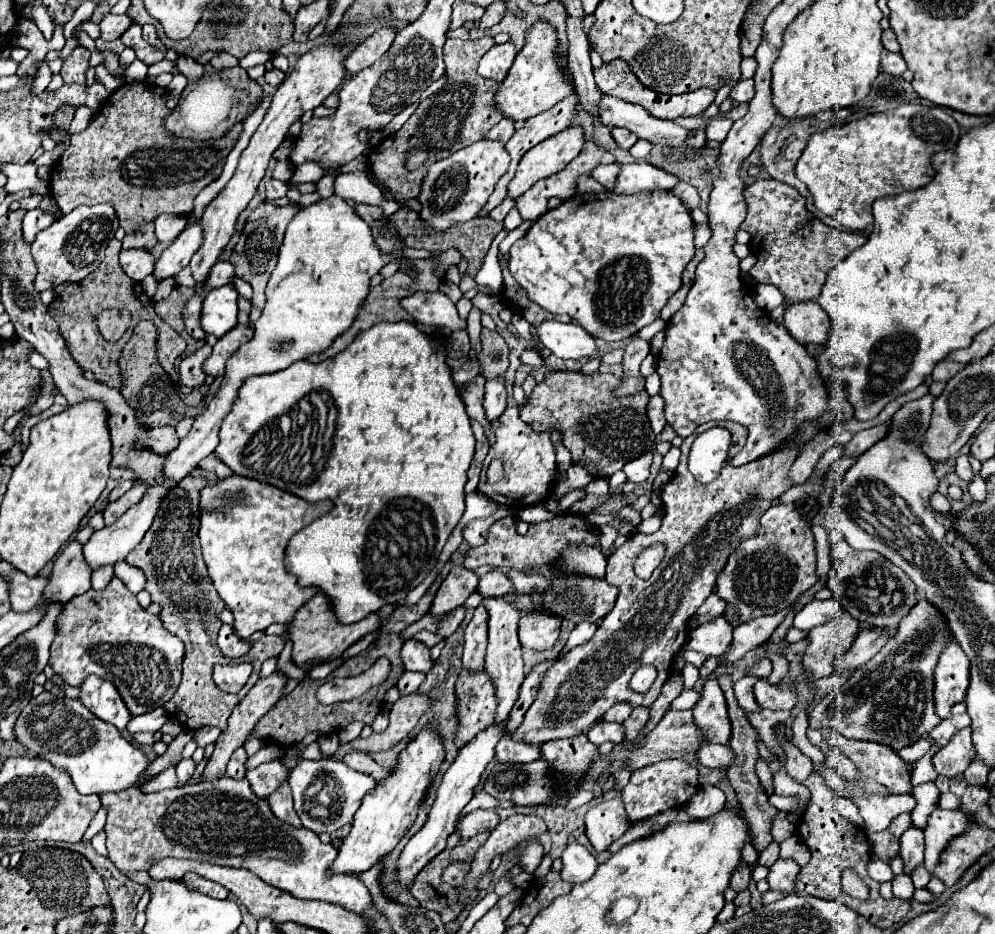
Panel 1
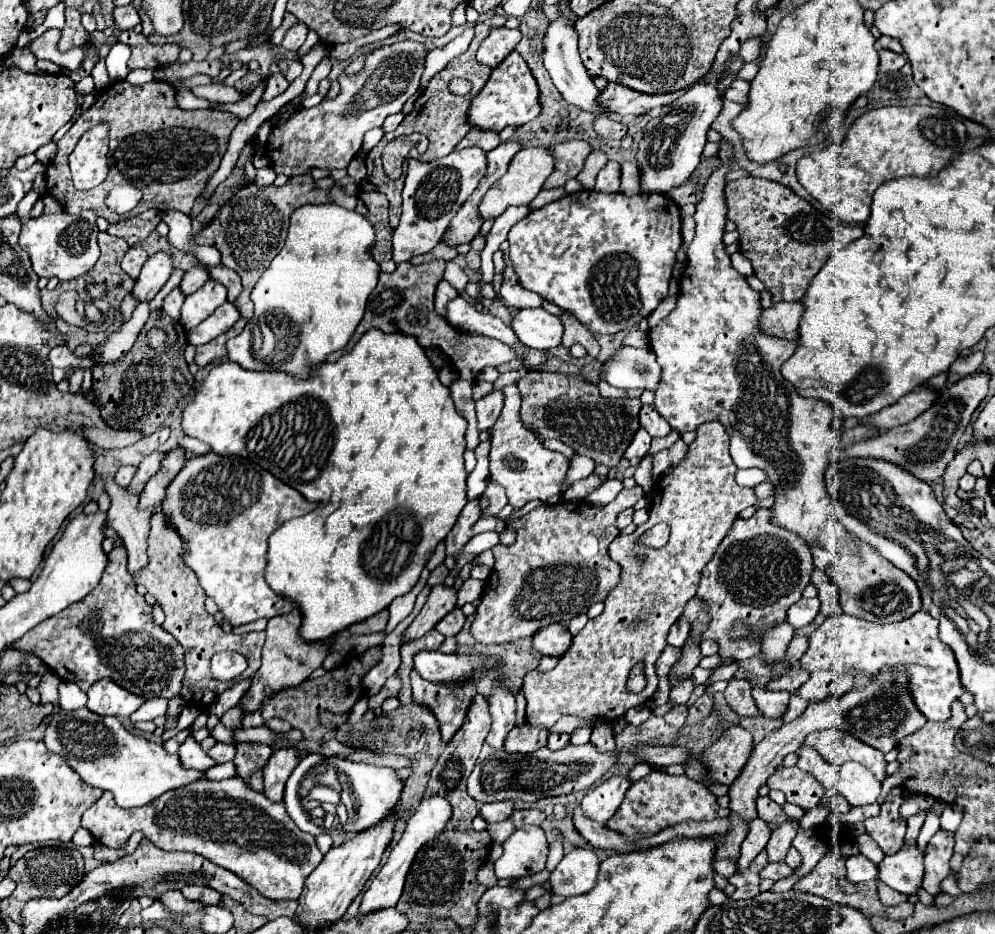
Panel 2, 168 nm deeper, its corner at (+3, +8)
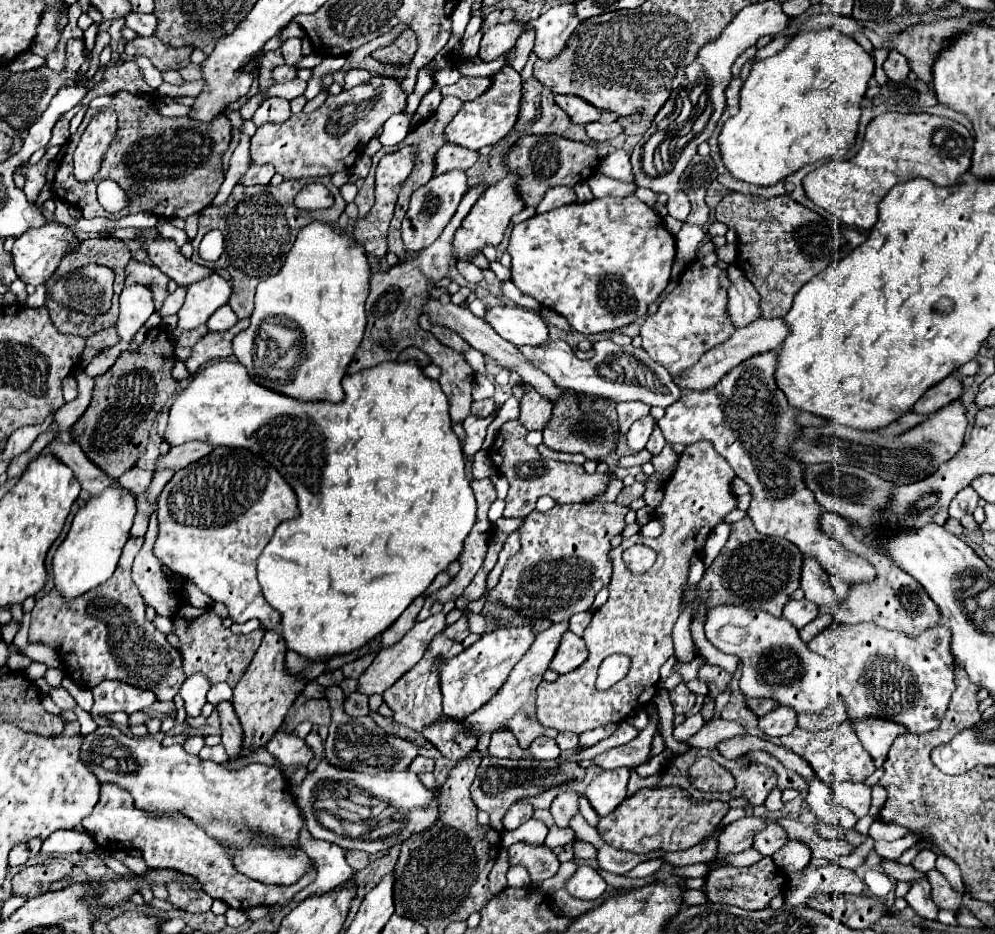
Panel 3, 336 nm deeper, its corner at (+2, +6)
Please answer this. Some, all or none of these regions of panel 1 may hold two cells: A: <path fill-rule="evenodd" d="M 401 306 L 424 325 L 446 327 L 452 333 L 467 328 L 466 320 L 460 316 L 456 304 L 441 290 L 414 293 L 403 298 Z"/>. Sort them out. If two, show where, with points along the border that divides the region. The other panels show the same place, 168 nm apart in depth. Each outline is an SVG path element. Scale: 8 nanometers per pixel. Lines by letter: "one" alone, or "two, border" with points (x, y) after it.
A: one

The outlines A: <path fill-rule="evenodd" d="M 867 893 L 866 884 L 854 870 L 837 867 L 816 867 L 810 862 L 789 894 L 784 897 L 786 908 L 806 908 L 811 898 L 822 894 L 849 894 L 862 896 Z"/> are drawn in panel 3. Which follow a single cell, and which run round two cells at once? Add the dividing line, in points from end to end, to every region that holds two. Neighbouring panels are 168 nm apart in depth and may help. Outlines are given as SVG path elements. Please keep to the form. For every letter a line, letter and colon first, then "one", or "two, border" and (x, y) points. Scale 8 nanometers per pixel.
A: one

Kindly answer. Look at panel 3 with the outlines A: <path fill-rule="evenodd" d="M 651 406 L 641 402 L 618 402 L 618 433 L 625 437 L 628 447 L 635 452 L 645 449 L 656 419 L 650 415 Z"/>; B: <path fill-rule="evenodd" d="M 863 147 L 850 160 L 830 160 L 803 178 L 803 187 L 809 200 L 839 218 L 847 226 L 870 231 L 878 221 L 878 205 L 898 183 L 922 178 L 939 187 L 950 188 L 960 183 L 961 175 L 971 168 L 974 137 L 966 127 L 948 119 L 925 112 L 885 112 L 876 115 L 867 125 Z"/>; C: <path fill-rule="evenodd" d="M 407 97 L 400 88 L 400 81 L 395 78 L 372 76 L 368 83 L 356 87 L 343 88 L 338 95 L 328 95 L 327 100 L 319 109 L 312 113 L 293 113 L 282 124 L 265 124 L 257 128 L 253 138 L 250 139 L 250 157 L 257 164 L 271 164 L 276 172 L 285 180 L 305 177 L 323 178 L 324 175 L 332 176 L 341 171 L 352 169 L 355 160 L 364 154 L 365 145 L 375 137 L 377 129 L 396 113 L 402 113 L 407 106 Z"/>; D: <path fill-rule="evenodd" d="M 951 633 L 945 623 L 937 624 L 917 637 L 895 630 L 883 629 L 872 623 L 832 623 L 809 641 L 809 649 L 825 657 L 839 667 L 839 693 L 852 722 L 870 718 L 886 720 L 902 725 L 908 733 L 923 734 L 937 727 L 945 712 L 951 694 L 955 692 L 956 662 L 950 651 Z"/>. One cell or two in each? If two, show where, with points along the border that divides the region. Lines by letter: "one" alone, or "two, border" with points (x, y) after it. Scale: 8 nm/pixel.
A: two, border (649, 414), (637, 418), (630, 425), (625, 436)
B: one
C: one
D: one

